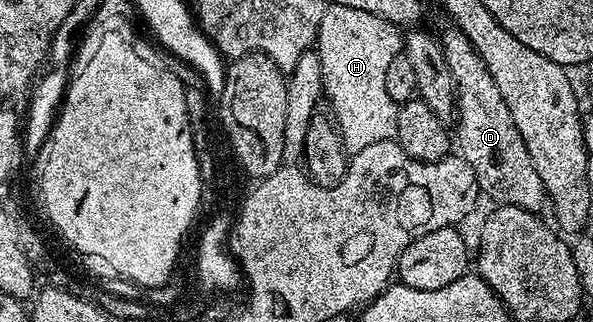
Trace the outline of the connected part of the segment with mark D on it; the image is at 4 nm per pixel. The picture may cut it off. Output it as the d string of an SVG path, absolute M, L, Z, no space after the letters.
M449 26L445 33L440 33L441 49L447 58L447 66L451 66L451 74L457 83L457 111L455 116L455 140L461 143L459 154L475 170L478 189L485 192L491 199L497 200L498 205L510 204L519 206L528 212L540 213L541 207L546 207L547 197L543 178L535 170L535 162L531 162L531 154L527 154L527 142L523 142L523 134L515 127L511 118L511 110L507 110L507 102L499 94L499 86L495 86L495 78L487 70L483 58L475 51L473 44L455 26Z

